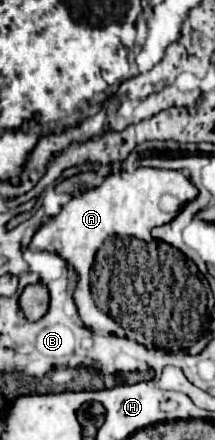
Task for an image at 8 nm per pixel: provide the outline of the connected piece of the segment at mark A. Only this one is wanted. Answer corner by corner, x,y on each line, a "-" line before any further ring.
137,168
135,172
117,172
109,174
99,186
85,190
81,196
73,196
57,216
51,216
47,222
39,226
35,236
31,238
29,250
47,250
59,254
63,260
71,264
77,272
79,280
73,290
73,300
77,312
93,332
123,336
125,331
117,322
113,322
107,314
95,308
91,292
89,292
89,270
95,258
97,248
103,240
118,234
129,234
141,238
145,242
153,242
151,228
167,224
175,214
183,208
185,202
197,196
197,188
191,184
183,172
163,170
163,168

